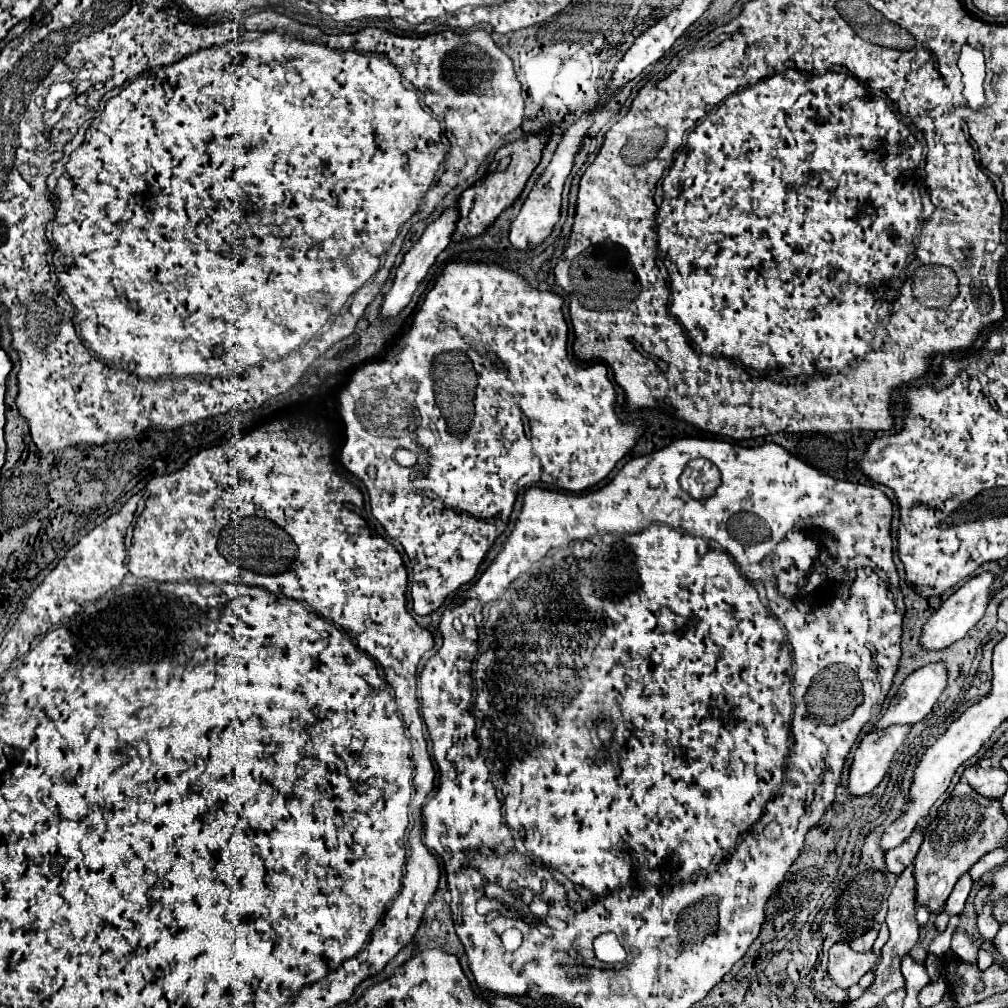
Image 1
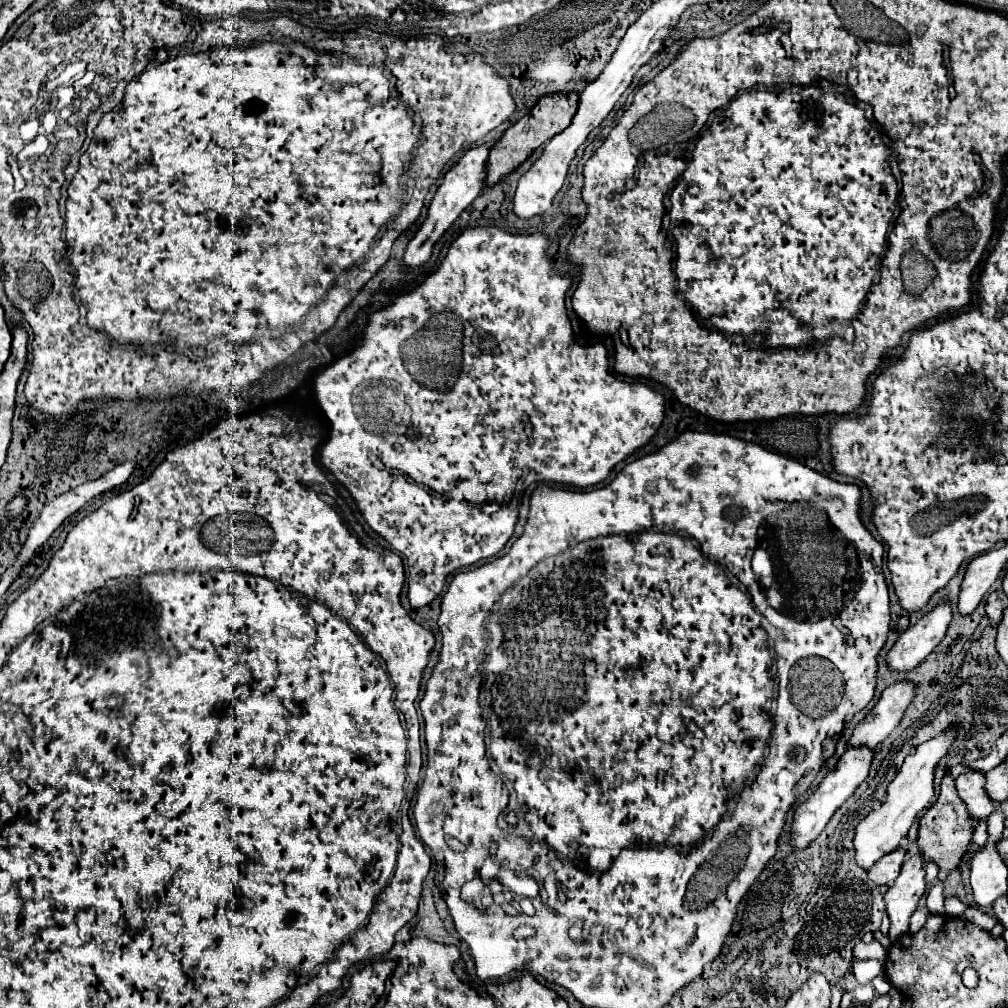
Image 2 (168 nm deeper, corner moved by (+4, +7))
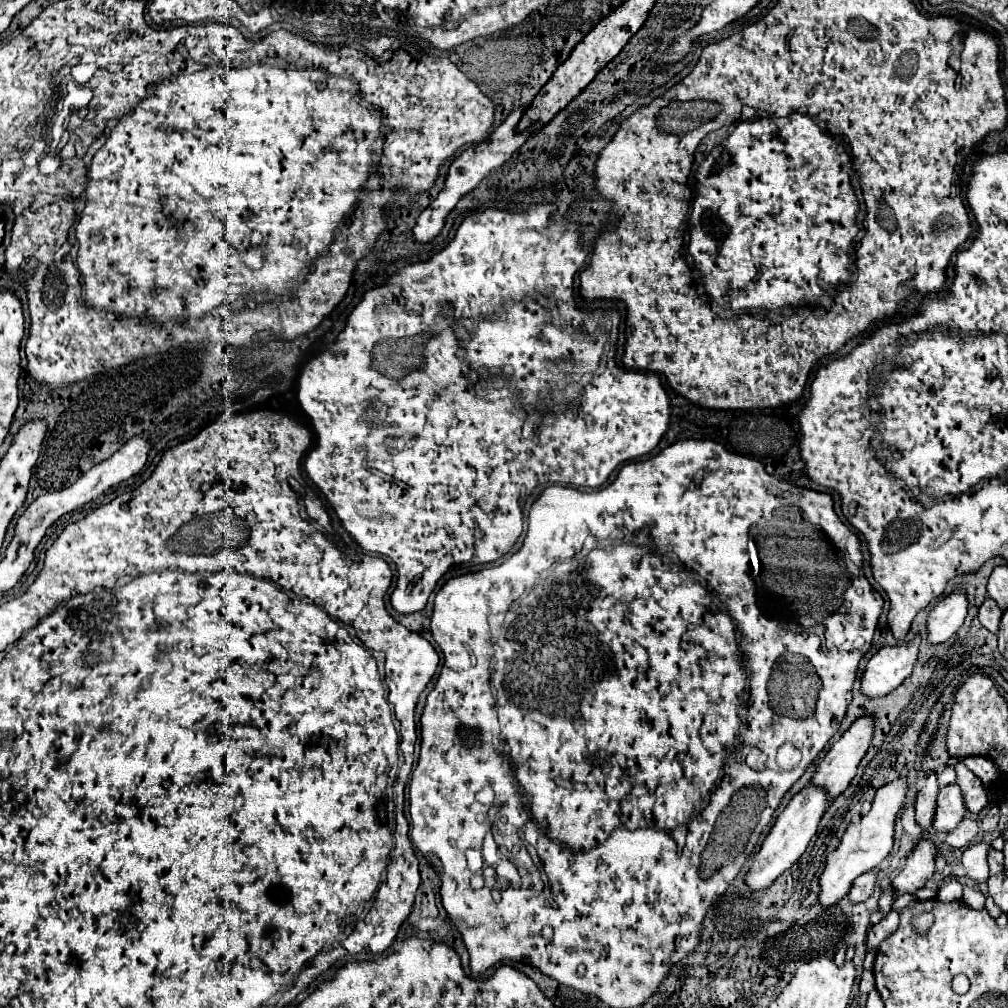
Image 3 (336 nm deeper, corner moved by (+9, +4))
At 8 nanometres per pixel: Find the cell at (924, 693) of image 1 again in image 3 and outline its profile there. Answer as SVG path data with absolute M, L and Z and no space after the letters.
M859 718L817 764L817 772L811 778L811 784L823 788L827 798L835 800L853 780L857 766L871 744L871 738L871 718Z

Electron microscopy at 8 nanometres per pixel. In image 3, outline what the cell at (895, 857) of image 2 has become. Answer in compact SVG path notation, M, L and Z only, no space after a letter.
M867 872L867 874L859 876L859 878L853 882L853 886L851 886L849 894L847 894L849 902L851 902L851 904L857 904L857 902L867 900L867 898L871 896L871 892L873 892L875 880L877 880L877 874L875 874L875 872Z

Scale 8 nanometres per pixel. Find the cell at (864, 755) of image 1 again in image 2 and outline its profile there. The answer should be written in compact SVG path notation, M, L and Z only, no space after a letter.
M848 747L846 749L846 753L838 759L838 763L836 763L836 767L824 777L824 781L820 783L820 787L816 789L816 793L806 801L806 803L802 803L798 809L796 809L796 813L794 813L794 823L792 823L792 845L794 847L798 847L798 849L802 849L802 847L806 847L810 841L814 841L820 833L822 833L822 829L826 827L826 823L830 821L830 817L836 813L836 809L846 801L846 799L850 799L852 795L854 795L854 791L858 789L858 785L862 783L862 781L866 781L866 777L868 777L868 771L870 771L870 765L872 765L872 761L874 761L874 755L876 755L876 751L872 751L870 747Z

